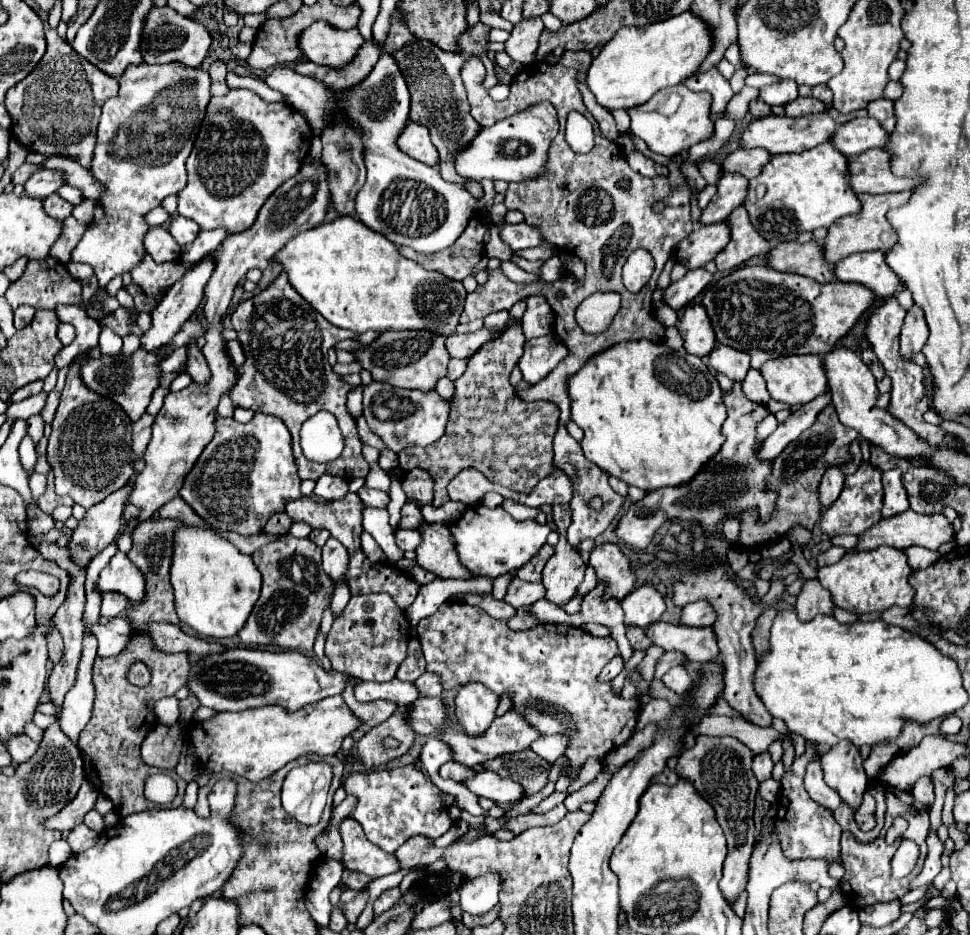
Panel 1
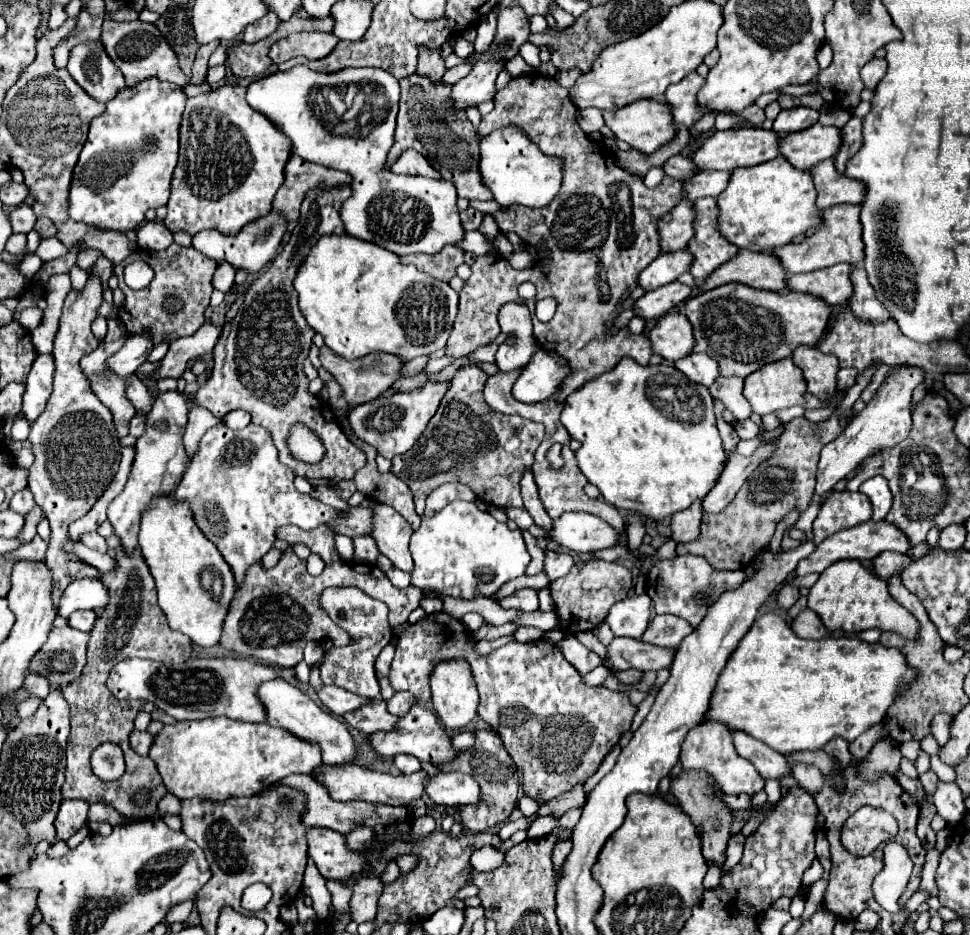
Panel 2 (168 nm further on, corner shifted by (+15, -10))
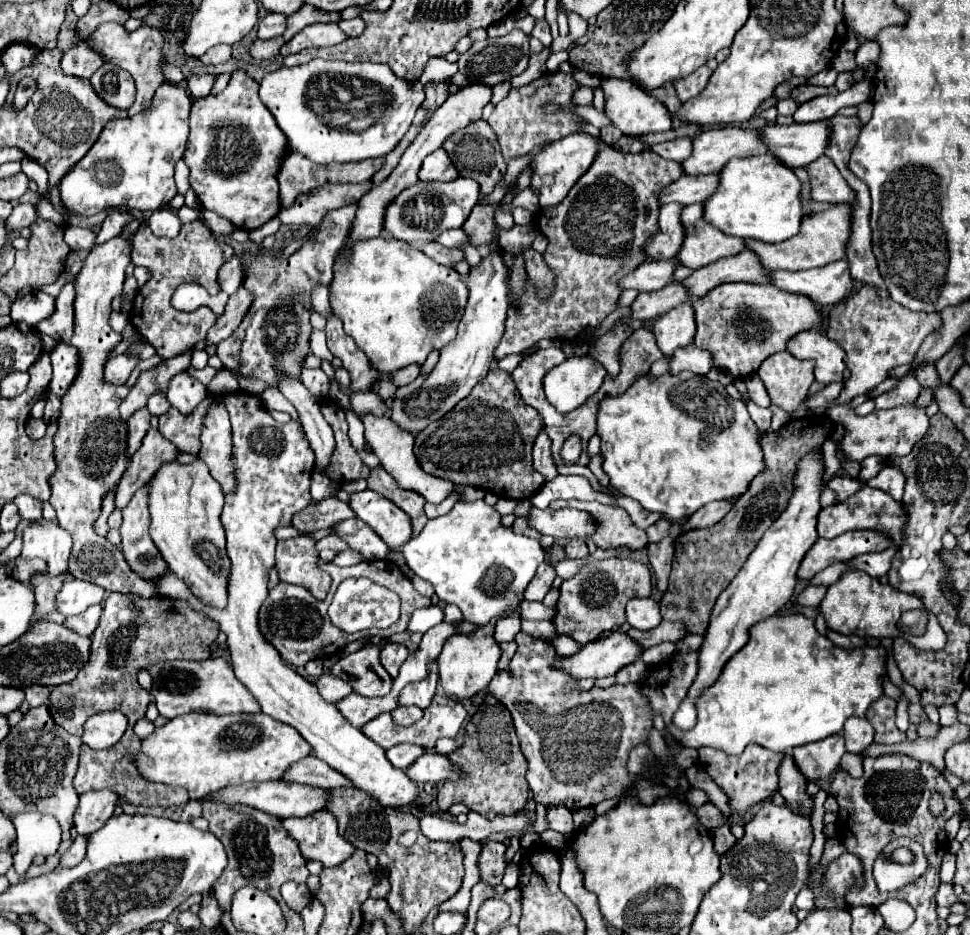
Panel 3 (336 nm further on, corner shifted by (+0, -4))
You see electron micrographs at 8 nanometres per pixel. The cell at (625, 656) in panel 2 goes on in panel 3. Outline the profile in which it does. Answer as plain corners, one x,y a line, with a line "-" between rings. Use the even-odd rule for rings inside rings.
613,632
611,636
587,642
573,656
561,656
557,662
553,662
553,666
575,680
605,678
639,660
641,652
643,648
639,648
627,634

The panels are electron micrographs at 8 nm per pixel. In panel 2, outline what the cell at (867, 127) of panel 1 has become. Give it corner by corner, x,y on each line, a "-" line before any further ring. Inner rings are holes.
814,124
802,132
786,134
780,142
780,152
796,168
810,170
820,160
832,158
840,150
840,128

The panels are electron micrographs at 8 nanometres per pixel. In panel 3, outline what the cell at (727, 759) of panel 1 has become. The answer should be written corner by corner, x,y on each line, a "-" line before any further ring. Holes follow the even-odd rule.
705,804
705,806
697,808
697,818
709,830
713,830
713,828
723,824
723,816
721,816
721,812
713,804

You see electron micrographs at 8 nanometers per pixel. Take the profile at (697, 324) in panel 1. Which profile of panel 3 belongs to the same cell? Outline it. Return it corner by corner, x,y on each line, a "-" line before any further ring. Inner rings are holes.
683,302
663,314
661,318
655,320
651,332
655,334
659,350
669,356
677,348
687,346
695,338
695,316
693,316
693,306
691,302

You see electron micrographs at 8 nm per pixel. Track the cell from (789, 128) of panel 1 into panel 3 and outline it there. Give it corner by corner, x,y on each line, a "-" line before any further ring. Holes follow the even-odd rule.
711,128
711,130
701,130
695,136
693,152
687,160
681,162
681,166
687,176
717,174
731,158
749,158
749,156
757,156
757,154
765,154
765,152
767,152
767,146
761,142
759,132
741,130
741,128

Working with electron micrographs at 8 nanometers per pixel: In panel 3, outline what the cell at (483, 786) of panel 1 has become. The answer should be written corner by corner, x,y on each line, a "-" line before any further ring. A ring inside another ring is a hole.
435,752
423,754
423,758
415,760
405,772
413,782
419,782
419,784
425,784
425,782
441,784
445,780
457,780
459,776
463,776
459,768
447,760
447,756
441,756

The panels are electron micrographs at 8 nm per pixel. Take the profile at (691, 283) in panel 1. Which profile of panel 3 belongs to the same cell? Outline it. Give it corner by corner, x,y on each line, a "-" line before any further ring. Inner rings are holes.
671,282
657,292
641,292
631,304
631,318
641,322
655,320
687,300
689,300
689,294
685,286
679,282

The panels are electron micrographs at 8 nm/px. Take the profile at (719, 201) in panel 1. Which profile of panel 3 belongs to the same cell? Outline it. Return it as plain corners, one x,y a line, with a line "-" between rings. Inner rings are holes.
665,204
659,212
659,234
655,238
647,238
647,258
651,260
667,260
675,258
679,246
683,242
683,226
681,226
681,208
679,204

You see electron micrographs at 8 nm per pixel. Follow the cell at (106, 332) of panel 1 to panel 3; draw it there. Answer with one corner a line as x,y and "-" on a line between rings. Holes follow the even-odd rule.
161,84
155,92
153,104
143,110
141,114
125,120
111,120
103,128
97,142
91,146
91,150
77,162
59,182
59,192
63,204
83,216
93,216
95,212
101,212
107,206
123,206
127,204
133,210
157,210
161,206
167,206
169,200
177,194
177,186
173,180
175,174
175,162
183,156
187,134
189,134
189,110
191,110
191,98
181,86
173,84

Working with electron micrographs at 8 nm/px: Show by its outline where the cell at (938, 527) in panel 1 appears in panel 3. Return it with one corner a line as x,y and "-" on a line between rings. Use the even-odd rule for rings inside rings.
855,530
855,532
845,532
835,540
823,540
819,538
809,552
805,554
797,578
799,580
811,580
817,572
823,568
835,564
835,562
845,562
855,556
867,554
867,552
881,552
889,548
891,542
887,536
871,530

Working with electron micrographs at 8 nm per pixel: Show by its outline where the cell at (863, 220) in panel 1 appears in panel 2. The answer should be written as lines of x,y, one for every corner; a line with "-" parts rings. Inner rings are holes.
840,204
824,210
824,226
818,228
812,236
804,238
800,244
786,244
782,248
772,250
780,262
784,264
788,274
812,272
820,268
828,268
840,262
848,264
864,264
864,242
862,242
862,224
860,224
860,206

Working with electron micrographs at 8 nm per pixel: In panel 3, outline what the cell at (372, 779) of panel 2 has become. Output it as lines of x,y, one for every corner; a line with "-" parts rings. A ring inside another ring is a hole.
307,756
307,758
295,762
295,766
291,766
291,770
287,770
287,774
283,774
281,780
299,782
299,784
307,784
307,786
319,786
319,788
353,786
345,776
331,770
323,760
319,760
315,756

